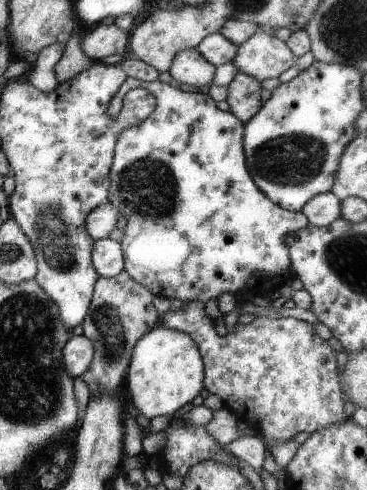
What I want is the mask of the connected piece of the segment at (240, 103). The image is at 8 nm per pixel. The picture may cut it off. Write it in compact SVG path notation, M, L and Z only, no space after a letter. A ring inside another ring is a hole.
M237 72L226 87L228 111L243 124L248 122L261 107L260 81Z

